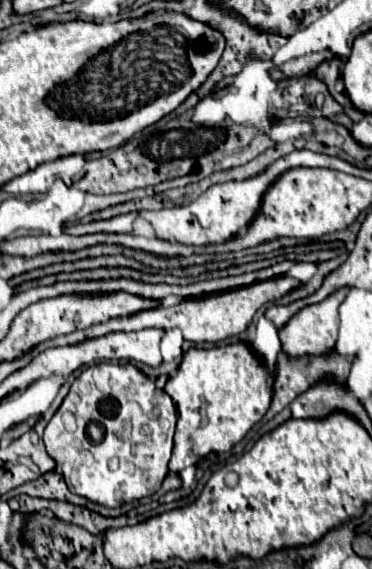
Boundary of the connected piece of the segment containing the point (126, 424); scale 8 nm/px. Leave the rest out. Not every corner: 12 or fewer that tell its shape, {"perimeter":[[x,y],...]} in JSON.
{"perimeter":[[133,363],[73,381],[43,441],[107,507],[169,473],[177,411]]}

